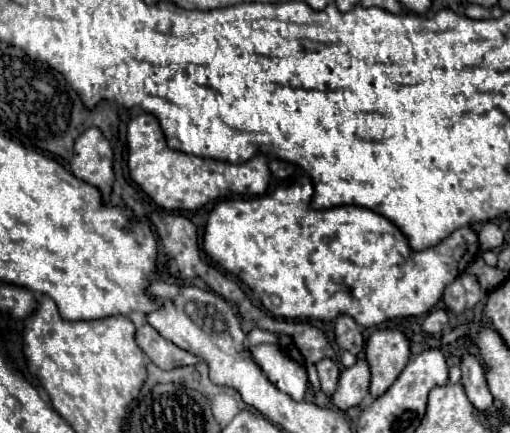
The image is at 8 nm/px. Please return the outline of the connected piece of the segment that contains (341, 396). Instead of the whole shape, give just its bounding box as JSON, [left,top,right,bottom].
[331,359,369,411]

